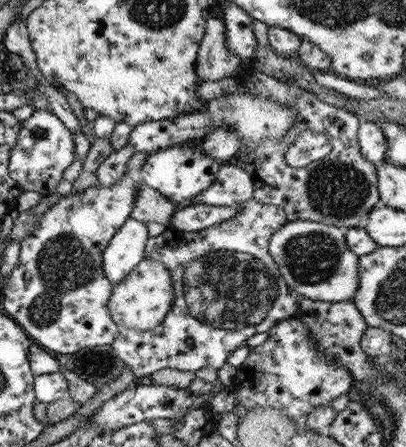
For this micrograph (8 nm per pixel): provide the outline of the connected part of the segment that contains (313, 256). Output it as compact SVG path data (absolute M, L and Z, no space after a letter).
M312 220L284 223L268 239L268 253L284 283L297 295L328 303L351 299L358 281L358 256L348 249L341 228Z

